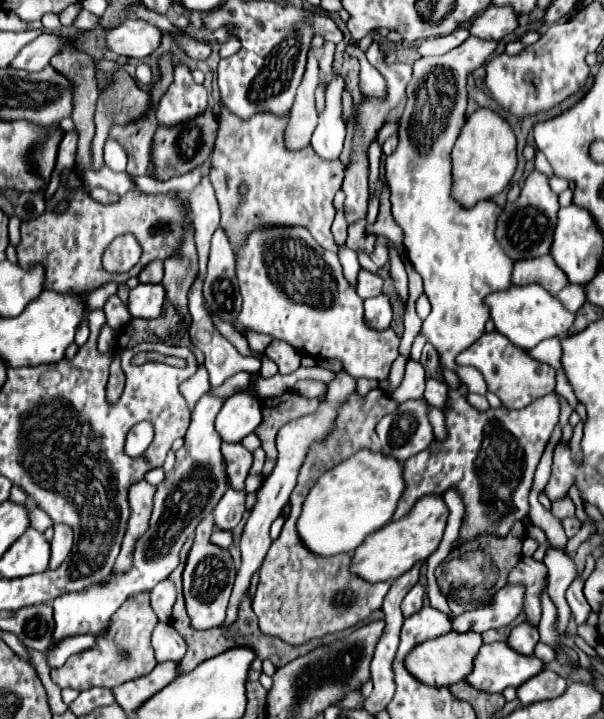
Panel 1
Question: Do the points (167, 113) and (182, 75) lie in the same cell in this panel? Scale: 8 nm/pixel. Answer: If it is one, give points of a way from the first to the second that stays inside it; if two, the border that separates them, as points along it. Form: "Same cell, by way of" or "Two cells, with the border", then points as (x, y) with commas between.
Same cell, by way of (175, 115), (178, 95)

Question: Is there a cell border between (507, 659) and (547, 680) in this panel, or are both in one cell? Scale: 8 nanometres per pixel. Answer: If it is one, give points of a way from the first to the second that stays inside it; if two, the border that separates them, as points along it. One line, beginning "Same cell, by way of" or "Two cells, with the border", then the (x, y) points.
Two cells, with the border (517, 689), (522, 684), (524, 684), (524, 682), (527, 682), (530, 678), (532, 678), (532, 676), (537, 676), (544, 669)

